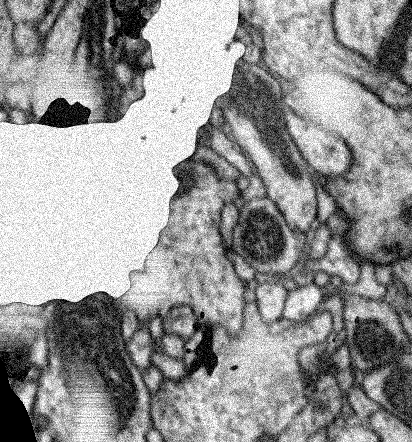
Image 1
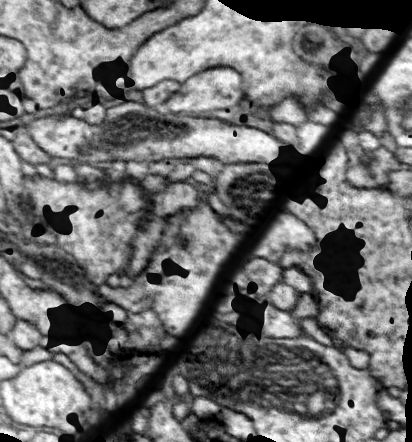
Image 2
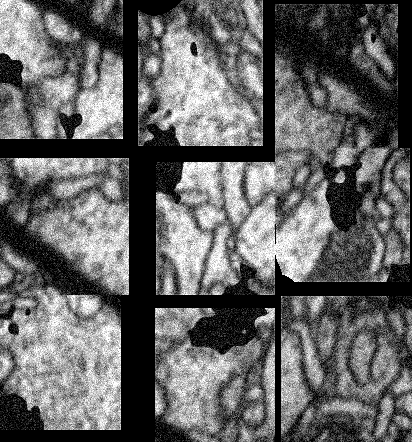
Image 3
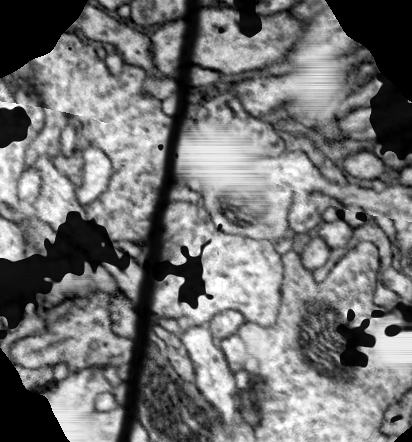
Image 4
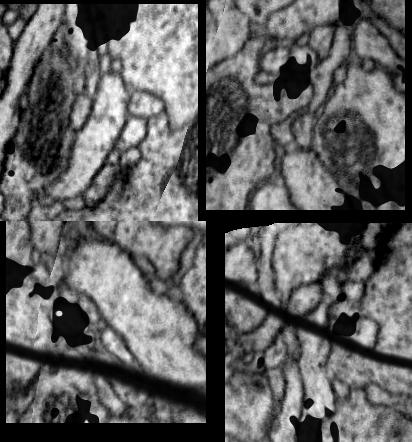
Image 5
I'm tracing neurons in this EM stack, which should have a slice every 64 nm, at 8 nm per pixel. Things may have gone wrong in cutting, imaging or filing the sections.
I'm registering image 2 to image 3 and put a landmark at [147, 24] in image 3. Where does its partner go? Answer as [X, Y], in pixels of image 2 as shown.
[22, 152]

